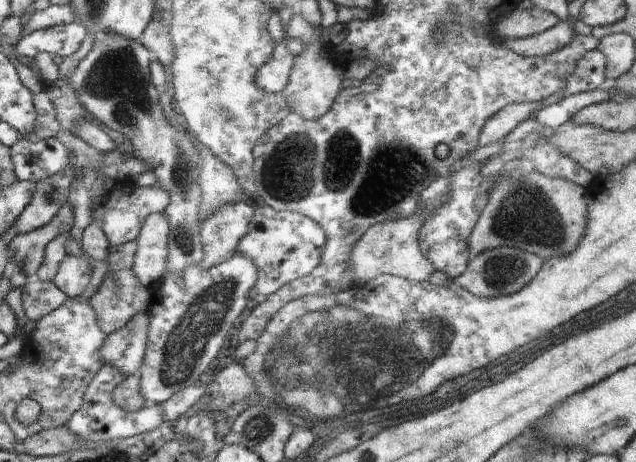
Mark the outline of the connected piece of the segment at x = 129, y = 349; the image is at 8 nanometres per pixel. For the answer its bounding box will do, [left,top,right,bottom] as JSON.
[100,312,150,377]

